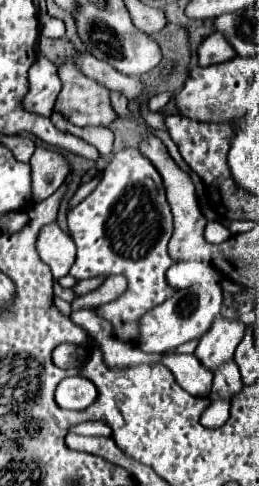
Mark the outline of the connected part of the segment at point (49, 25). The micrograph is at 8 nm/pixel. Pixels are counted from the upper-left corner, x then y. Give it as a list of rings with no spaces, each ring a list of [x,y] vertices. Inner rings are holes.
[[[40,16],[40,34],[46,38],[62,38],[64,36],[64,22],[52,16]]]

